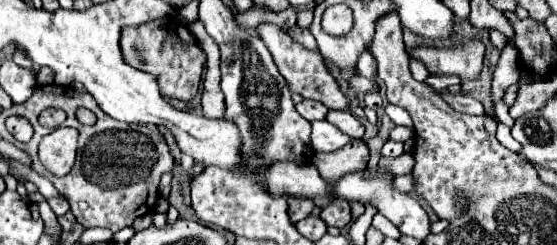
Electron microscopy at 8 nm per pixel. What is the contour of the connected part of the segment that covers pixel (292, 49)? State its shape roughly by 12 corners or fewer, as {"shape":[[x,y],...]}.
{"shape":[[271,23],[257,27],[293,93],[345,109],[321,53]]}

